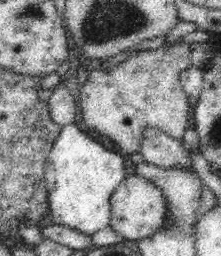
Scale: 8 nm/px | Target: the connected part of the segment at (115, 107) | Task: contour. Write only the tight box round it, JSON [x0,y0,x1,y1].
[79,43,191,156]

